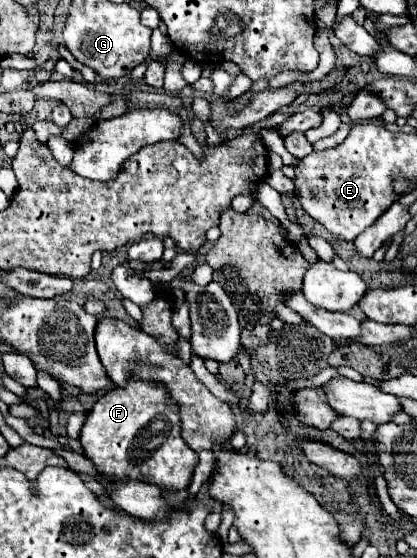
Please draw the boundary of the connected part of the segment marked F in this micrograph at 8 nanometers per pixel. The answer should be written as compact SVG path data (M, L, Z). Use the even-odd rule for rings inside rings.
M132 380L126 388L114 388L94 404L80 430L80 444L84 456L92 460L96 472L104 476L104 480L114 480L114 482L140 480L146 484L156 484L158 488L170 492L186 490L192 480L192 472L198 464L196 452L180 436L180 412L176 402L170 400L162 384L150 384L142 380Z

